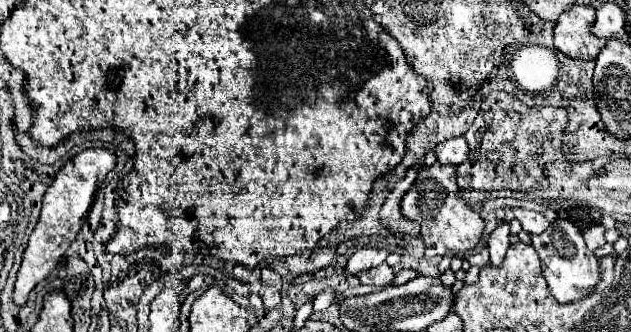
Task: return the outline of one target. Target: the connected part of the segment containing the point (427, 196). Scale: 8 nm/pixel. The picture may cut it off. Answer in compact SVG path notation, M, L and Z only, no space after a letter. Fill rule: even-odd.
M435 162L431 168L423 168L415 184L407 190L401 202L401 214L407 220L415 220L421 224L421 238L425 242L425 258L445 256L445 254L467 254L473 252L483 240L485 220L475 212L459 194L459 186L455 182L455 166L443 166Z

